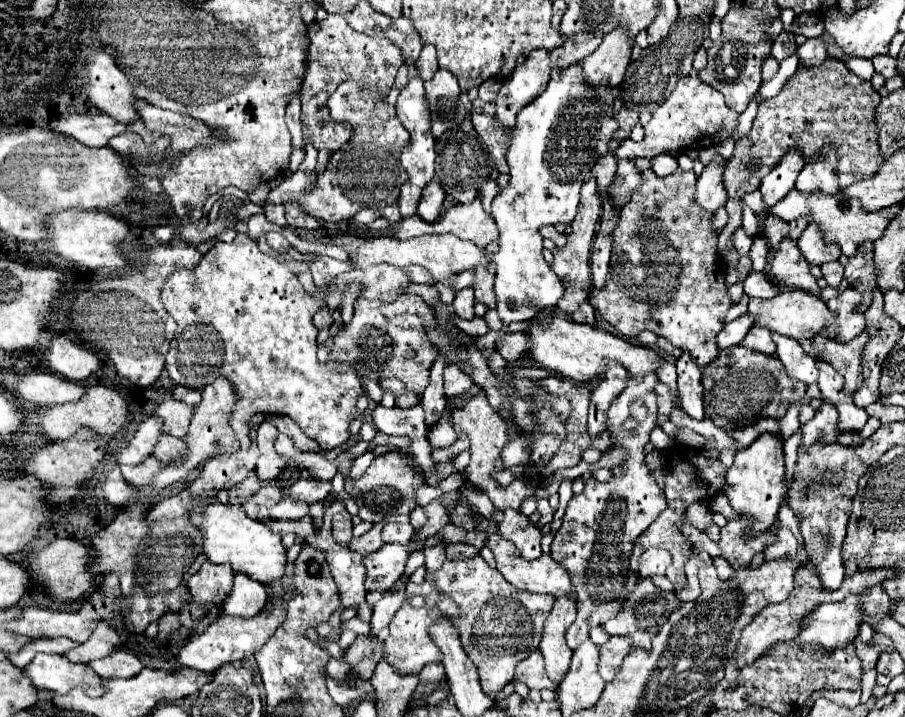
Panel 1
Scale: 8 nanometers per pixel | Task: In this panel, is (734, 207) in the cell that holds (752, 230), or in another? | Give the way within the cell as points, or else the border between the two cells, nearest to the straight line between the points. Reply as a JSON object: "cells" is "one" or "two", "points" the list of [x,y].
{"cells":"two","points":[[742,228],[742,205],[744,204]]}

